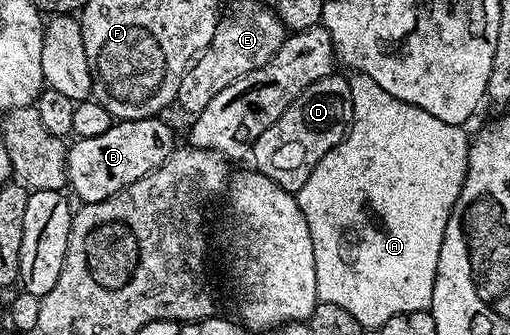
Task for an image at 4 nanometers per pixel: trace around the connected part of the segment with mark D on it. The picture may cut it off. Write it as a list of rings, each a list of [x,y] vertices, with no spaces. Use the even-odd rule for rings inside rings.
[[[336,72],[325,76],[325,80],[317,80],[317,84],[309,84],[252,146],[250,157],[254,169],[286,191],[297,194],[320,159],[347,133],[353,112],[353,92],[349,92],[349,81],[341,74]]]

